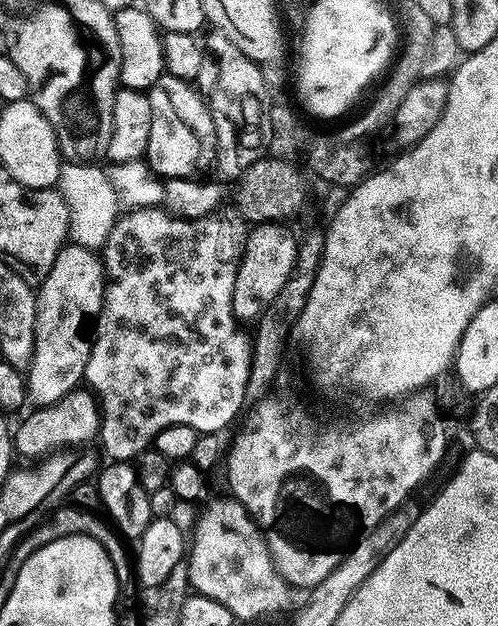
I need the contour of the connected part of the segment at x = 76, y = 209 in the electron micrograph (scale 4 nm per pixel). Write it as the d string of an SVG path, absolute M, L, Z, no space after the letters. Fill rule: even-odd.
M66 163L59 174L57 187L66 207L69 208L71 220L68 237L76 245L87 250L100 251L106 246L113 228L121 217L121 196L111 182L110 175L98 165L73 165Z

